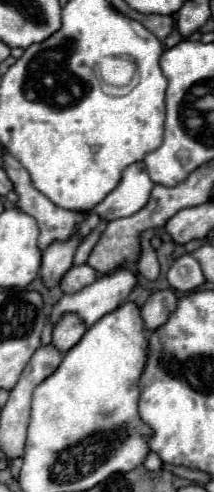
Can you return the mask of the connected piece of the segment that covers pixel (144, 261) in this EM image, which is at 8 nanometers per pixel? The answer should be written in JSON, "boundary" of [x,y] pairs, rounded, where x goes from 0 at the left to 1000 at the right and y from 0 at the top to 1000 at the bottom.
{"boundary":[[[692,467],[664,474],[664,518],[645,526],[645,555],[692,571],[720,571],[748,555],[748,535],[701,494],[701,482],[720,482],[729,472],[729,467]]]}

